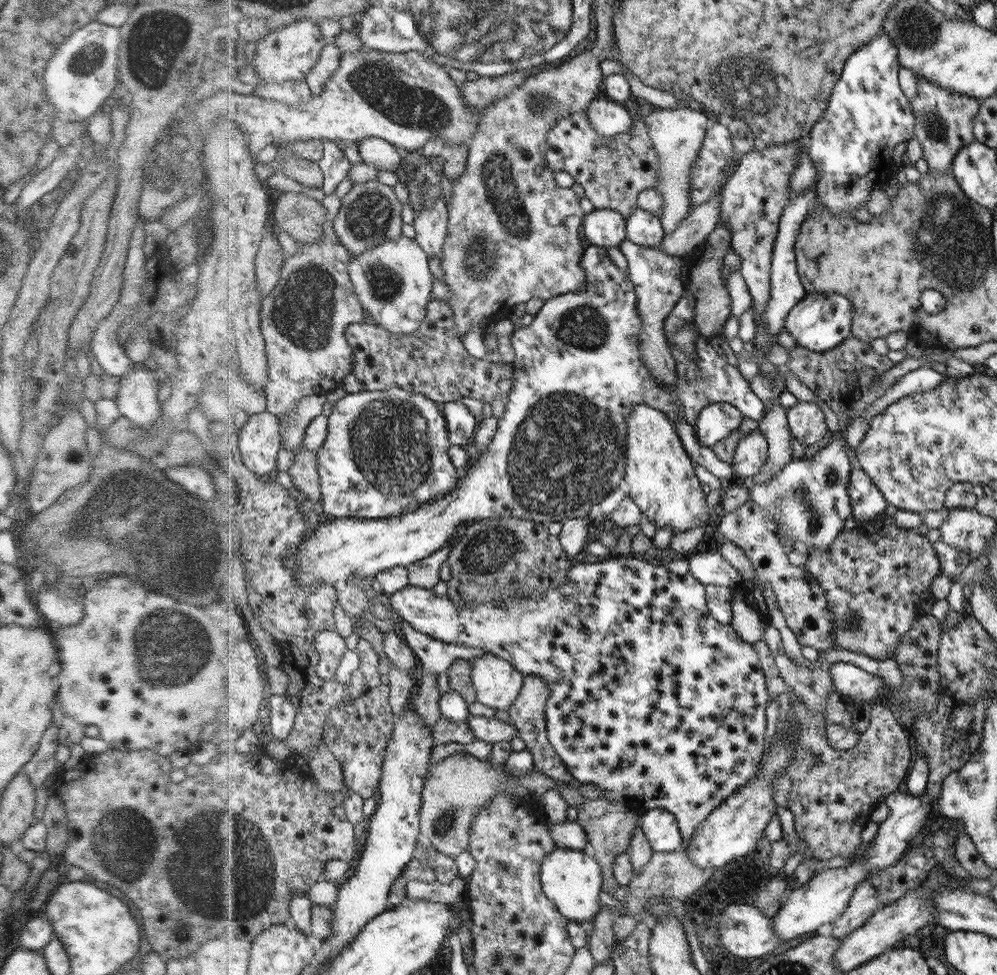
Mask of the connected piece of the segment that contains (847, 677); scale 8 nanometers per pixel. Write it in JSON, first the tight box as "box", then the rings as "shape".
{"box":[830,662,889,701],"shape":[[[836,662],[830,667],[836,692],[848,696],[852,701],[872,701],[880,699],[889,688],[880,675],[865,672],[850,662]]]}

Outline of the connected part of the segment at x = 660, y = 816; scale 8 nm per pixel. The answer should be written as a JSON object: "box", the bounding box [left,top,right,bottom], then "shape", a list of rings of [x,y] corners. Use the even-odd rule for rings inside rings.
{"box":[639,807,683,853],"shape":[[[656,807],[643,811],[639,826],[653,851],[669,853],[682,849],[683,835],[679,823],[668,809]]]}

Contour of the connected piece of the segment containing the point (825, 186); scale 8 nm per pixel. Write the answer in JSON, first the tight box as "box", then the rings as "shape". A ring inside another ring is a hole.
{"box":[807,33,915,218],"shape":[[[880,33],[865,46],[856,50],[845,62],[837,84],[830,93],[826,110],[814,123],[807,136],[809,155],[817,170],[819,206],[823,206],[838,218],[846,218],[855,208],[864,208],[872,190],[884,188],[890,176],[897,174],[896,168],[876,168],[894,164],[896,144],[915,136],[915,113],[907,95],[899,84],[899,54],[887,34]]]}

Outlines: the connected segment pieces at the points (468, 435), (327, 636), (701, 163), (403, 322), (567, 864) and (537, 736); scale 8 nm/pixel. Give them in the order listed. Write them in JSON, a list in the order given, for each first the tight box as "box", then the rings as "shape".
[{"box":[443,401,480,446],"shape":[[[455,401],[443,404],[443,406],[452,444],[465,446],[474,437],[480,421],[473,416],[464,402]]]},{"box":[317,631,348,680],"shape":[[[322,631],[317,635],[317,649],[320,653],[319,676],[326,680],[336,680],[345,654],[348,652],[346,640],[340,632]]]},{"box":[689,121,735,211],"shape":[[[714,121],[712,126],[707,128],[707,135],[697,159],[691,166],[693,171],[689,176],[689,183],[692,185],[690,211],[706,203],[718,191],[733,166],[735,151],[730,131],[726,126]]]},{"box":[350,235,434,334],"shape":[[[403,235],[400,238],[392,238],[382,246],[367,250],[364,254],[354,255],[352,257],[350,268],[351,277],[355,282],[356,292],[358,293],[359,299],[363,302],[366,310],[368,310],[369,316],[375,318],[374,322],[376,322],[376,324],[383,326],[390,332],[396,334],[415,334],[415,332],[418,332],[423,327],[424,321],[429,315],[429,307],[431,304],[430,298],[432,298],[432,292],[434,292],[434,274],[432,274],[432,270],[430,270],[430,256],[416,238],[406,237],[406,235]]]},{"box":[544,846,602,925],"shape":[[[557,846],[544,860],[544,896],[552,896],[556,904],[560,904],[560,912],[569,921],[585,925],[598,916],[600,910],[600,888],[602,874],[598,861],[588,858],[586,851],[572,850]]]},{"box":[508,676,573,784],"shape":[[[525,676],[521,694],[515,700],[515,704],[508,710],[511,716],[510,723],[517,728],[520,739],[526,743],[525,748],[532,752],[535,770],[550,776],[552,780],[559,782],[559,784],[569,784],[573,776],[555,752],[554,746],[547,737],[546,706],[549,696],[551,696],[551,690],[544,679],[538,678],[538,676]]]}]

